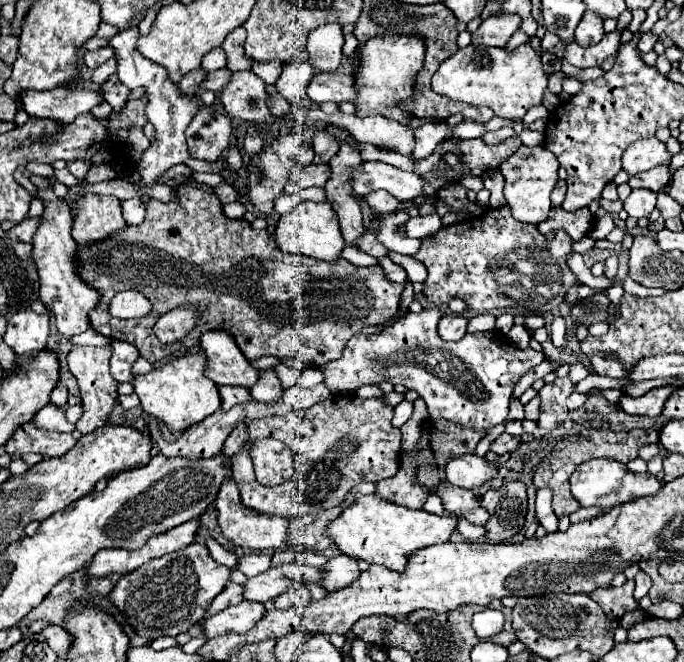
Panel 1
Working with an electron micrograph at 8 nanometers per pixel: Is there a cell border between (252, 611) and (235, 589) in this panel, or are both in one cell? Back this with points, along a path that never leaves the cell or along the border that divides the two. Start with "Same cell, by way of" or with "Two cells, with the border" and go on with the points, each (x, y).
Two cells, with the border (203, 622), (231, 606), (236, 606), (244, 599)

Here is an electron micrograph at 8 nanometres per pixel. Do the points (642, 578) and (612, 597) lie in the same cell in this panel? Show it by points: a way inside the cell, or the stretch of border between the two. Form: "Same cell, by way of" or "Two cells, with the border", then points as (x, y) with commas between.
Two cells, with the border (634, 579), (634, 581), (636, 582), (636, 586), (634, 589), (634, 597), (639, 601)

